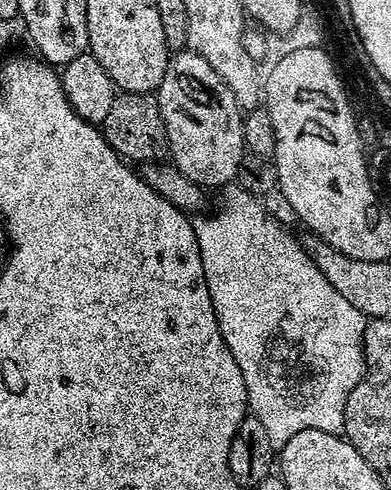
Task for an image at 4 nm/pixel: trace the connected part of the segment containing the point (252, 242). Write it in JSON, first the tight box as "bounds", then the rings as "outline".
{"bounds":[192,188,369,448],"outline":[[[239,188],[225,189],[223,194],[224,207],[209,218],[193,217],[192,227],[222,340],[226,340],[226,348],[238,360],[242,380],[246,380],[249,411],[265,426],[274,448],[284,446],[290,436],[303,430],[340,434],[346,400],[364,379],[364,329],[369,319],[318,272],[303,245],[264,211],[257,195]]]}

